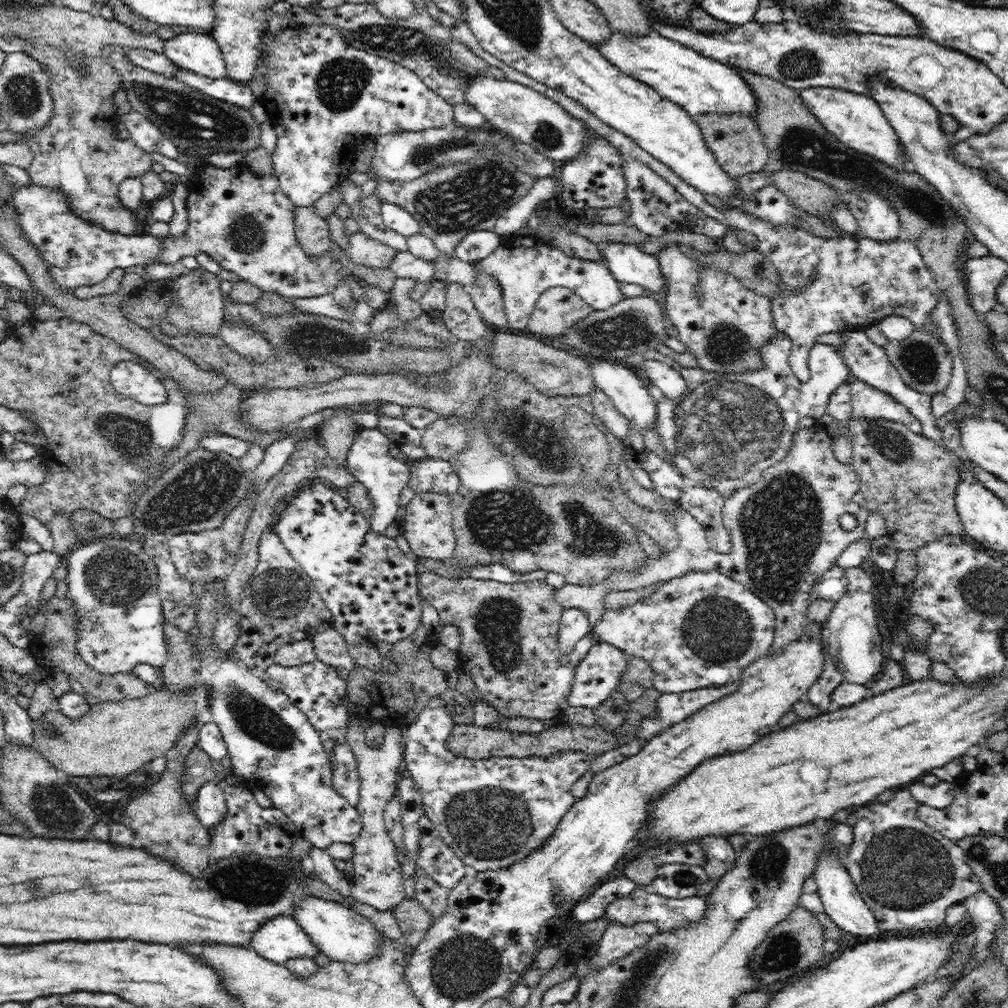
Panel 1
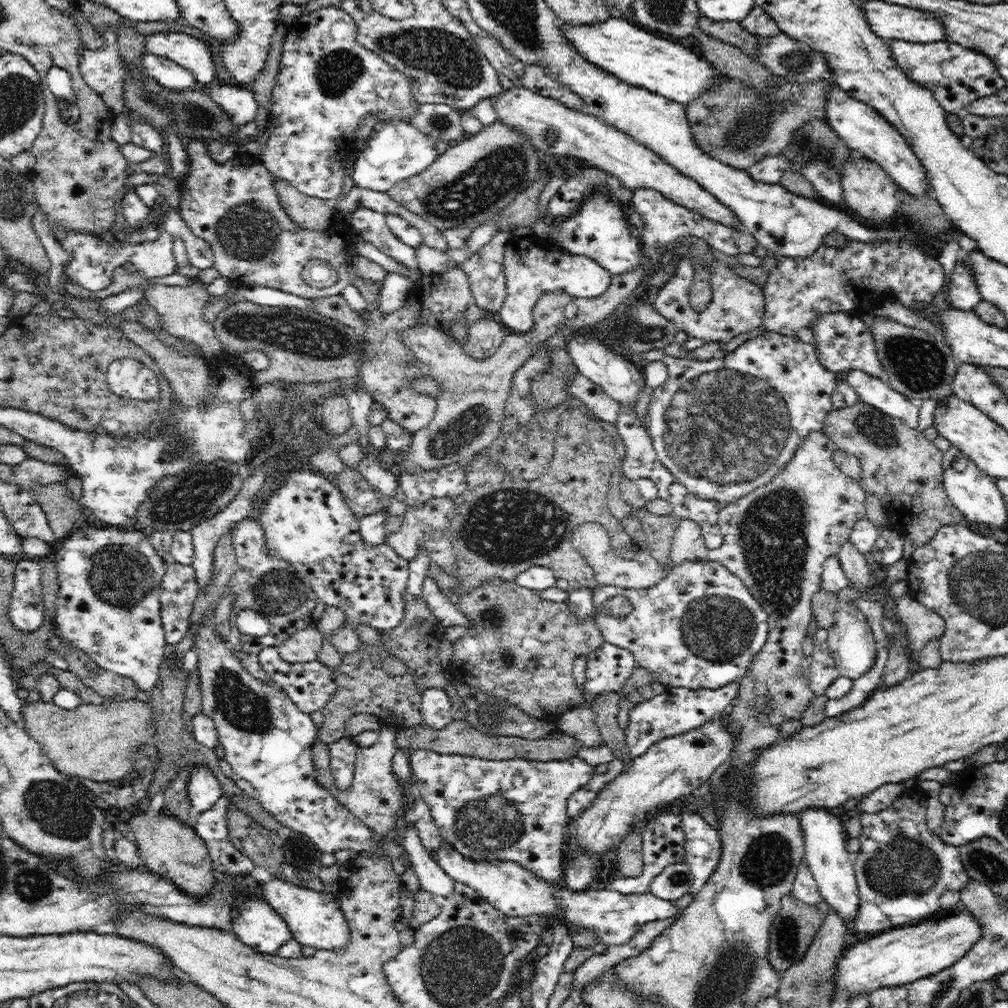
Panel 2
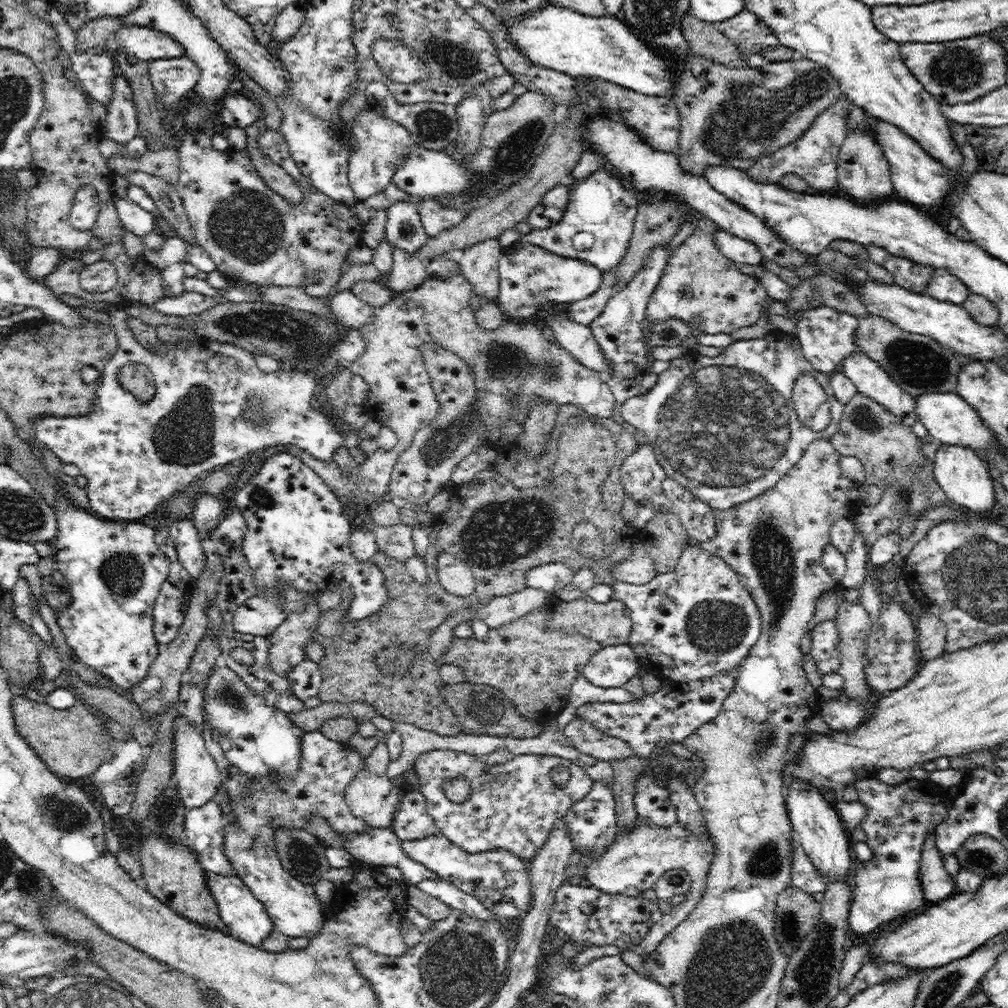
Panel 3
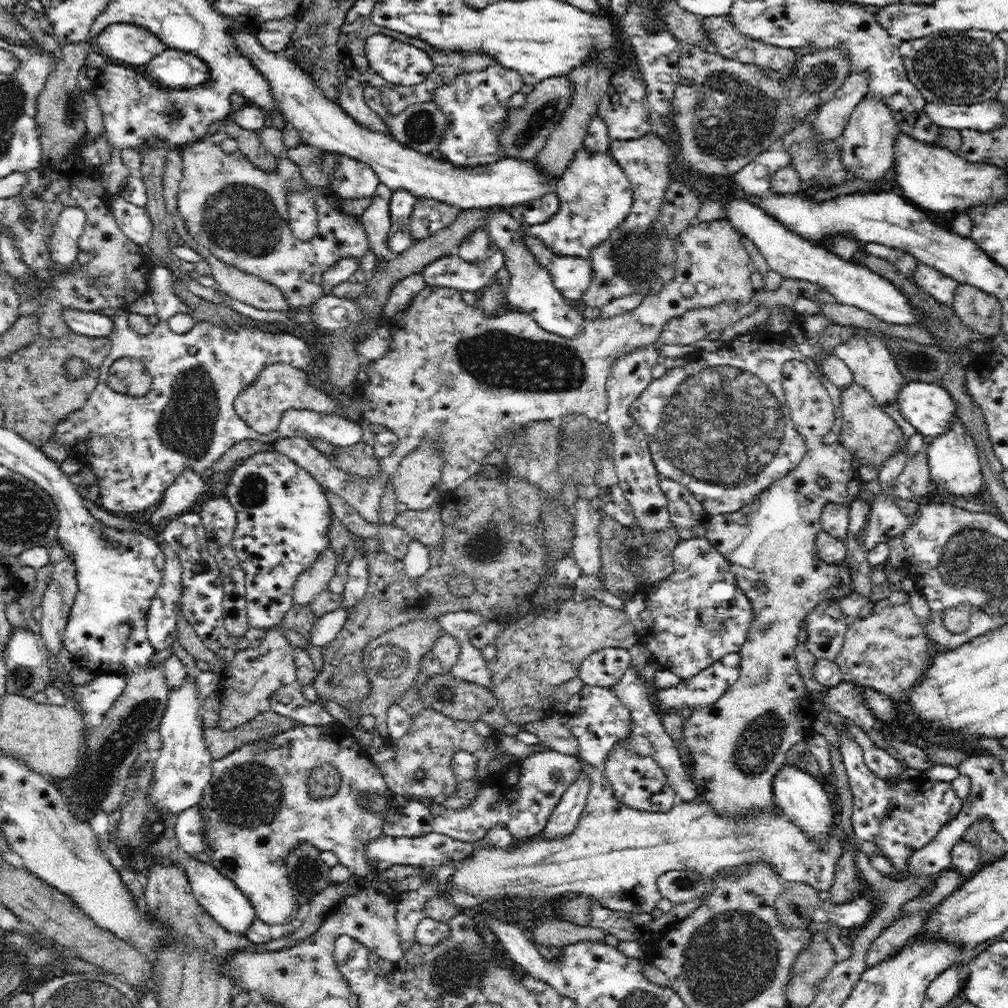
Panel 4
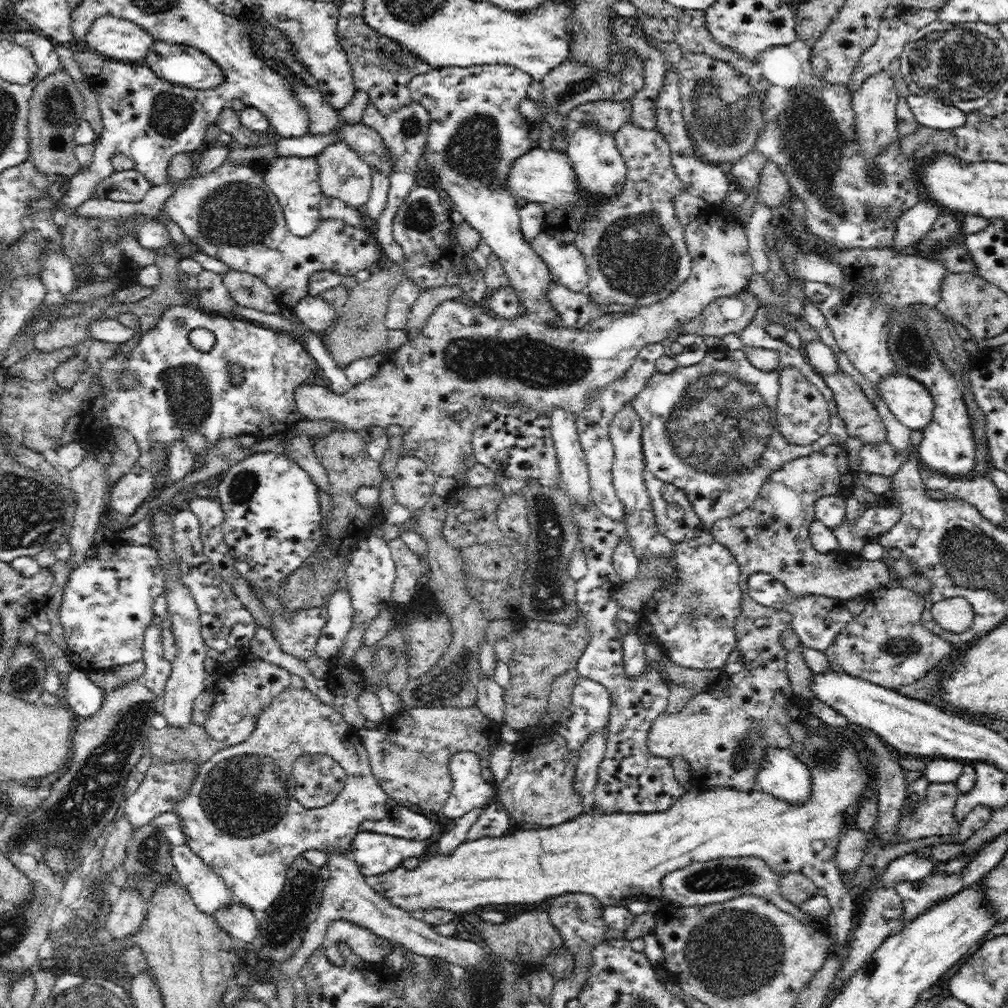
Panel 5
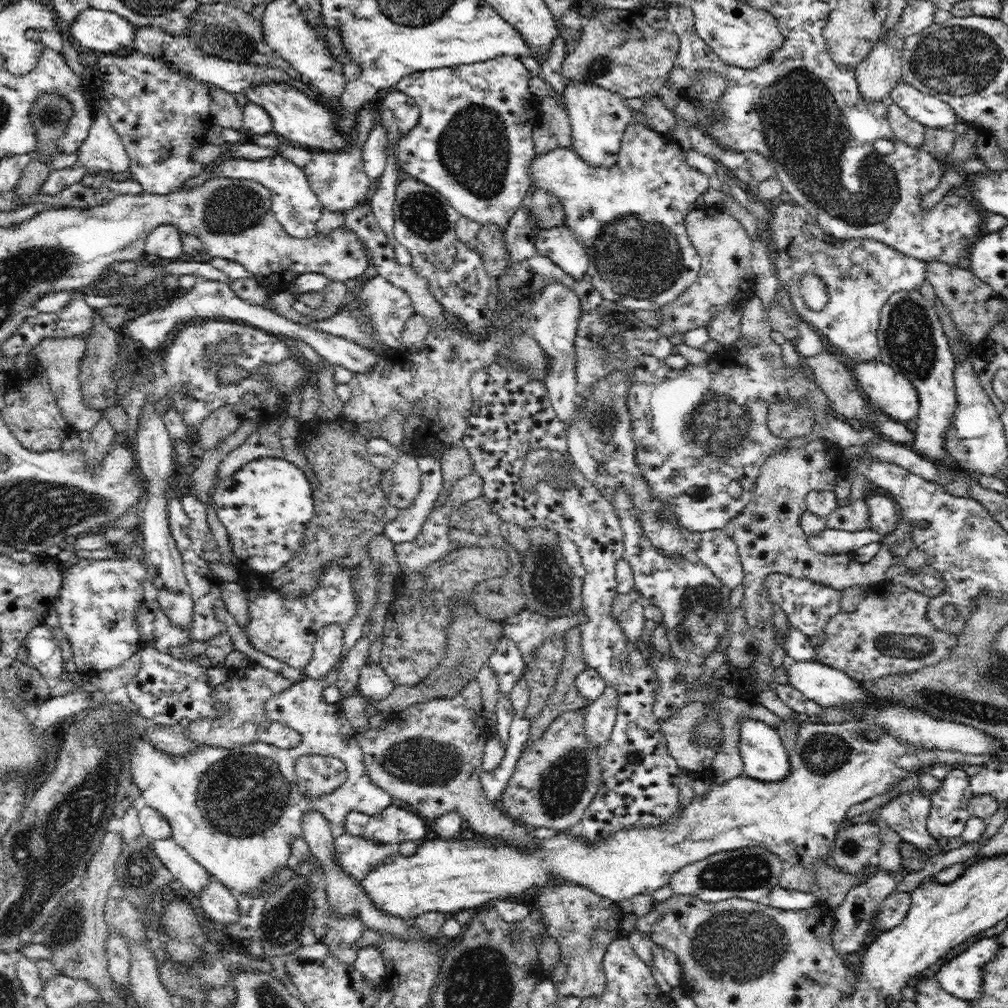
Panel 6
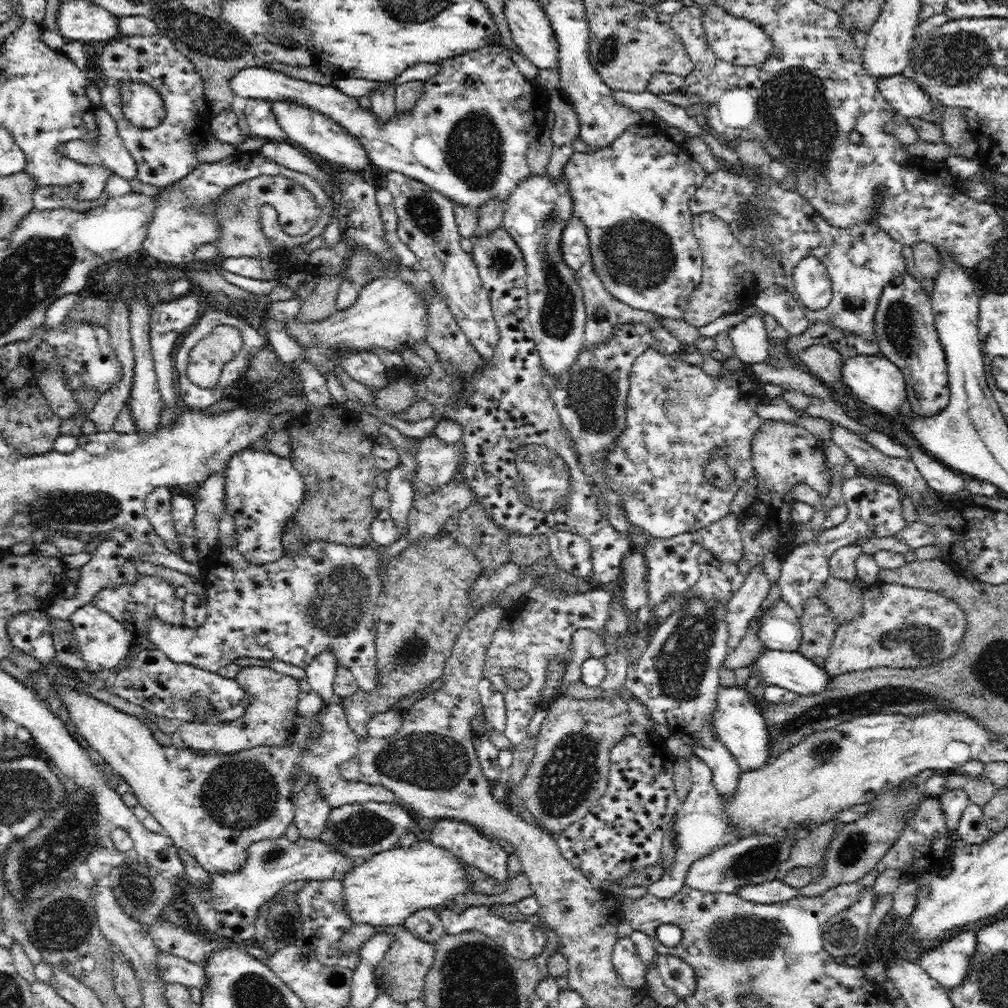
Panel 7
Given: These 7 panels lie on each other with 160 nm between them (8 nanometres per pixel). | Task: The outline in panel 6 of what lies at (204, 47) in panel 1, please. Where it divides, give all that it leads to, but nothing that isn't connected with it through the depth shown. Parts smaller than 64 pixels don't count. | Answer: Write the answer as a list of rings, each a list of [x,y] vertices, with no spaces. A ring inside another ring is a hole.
[[[86,8],[70,26],[72,37],[83,47],[98,52],[132,52],[135,27],[115,12]]]

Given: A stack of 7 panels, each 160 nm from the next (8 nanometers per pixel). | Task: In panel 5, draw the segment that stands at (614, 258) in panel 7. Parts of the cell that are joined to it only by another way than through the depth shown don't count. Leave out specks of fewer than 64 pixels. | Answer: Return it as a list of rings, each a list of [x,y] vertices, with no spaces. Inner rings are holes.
[[[624,123],[614,133],[617,149],[621,152],[627,176],[620,194],[586,204],[586,214],[575,244],[585,259],[588,268],[589,293],[598,305],[626,305],[629,307],[650,306],[672,295],[690,274],[692,256],[684,239],[684,227],[680,225],[672,204],[682,191],[691,191],[676,176],[671,163],[671,148],[664,135],[656,128],[644,130],[635,124]],[[540,146],[515,160],[515,163],[510,167],[505,188],[514,196],[524,198],[528,203],[540,203],[551,208],[565,209],[572,205],[575,207],[576,203],[587,199],[587,196],[583,196],[579,190],[579,184],[577,184],[577,178],[567,153],[552,148],[542,149]]]

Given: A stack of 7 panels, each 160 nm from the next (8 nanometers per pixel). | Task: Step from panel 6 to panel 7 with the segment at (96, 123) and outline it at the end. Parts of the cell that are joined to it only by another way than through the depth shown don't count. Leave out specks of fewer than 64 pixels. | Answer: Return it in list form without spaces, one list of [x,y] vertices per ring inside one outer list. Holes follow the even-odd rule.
[[[102,105],[94,109],[92,116],[97,122],[97,138],[92,141],[95,143],[70,140],[60,144],[56,152],[86,166],[105,166],[123,179],[132,180],[137,176],[136,161],[118,135],[116,121]]]

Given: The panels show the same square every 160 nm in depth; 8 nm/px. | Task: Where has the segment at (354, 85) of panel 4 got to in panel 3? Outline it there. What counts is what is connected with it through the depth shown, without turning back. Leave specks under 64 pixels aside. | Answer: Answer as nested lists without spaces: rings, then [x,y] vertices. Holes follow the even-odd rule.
[[[372,109],[360,112],[351,132],[355,136],[355,147],[349,156],[348,180],[358,201],[366,201],[375,194],[384,192],[392,183],[392,176],[402,160],[412,153],[412,146],[417,145],[408,129]]]

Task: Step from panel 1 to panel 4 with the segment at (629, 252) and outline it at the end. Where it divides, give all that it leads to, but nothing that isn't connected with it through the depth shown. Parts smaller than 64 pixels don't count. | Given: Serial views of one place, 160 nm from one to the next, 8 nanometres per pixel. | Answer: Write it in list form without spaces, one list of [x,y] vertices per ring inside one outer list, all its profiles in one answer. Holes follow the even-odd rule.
[[[582,146],[570,160],[568,168],[556,182],[556,195],[558,195],[558,212],[543,224],[534,224],[534,226],[524,225],[524,240],[530,235],[539,239],[550,248],[552,253],[559,256],[580,256],[584,259],[590,257],[594,247],[601,246],[605,241],[609,240],[613,230],[624,223],[624,218],[628,216],[630,208],[632,208],[632,189],[629,178],[626,176],[624,169],[613,155],[606,152],[590,152],[585,146]],[[500,250],[488,253],[485,260],[472,264],[459,256],[444,256],[428,264],[421,274],[430,286],[454,288],[460,292],[474,293],[488,287],[492,278],[505,266]]]

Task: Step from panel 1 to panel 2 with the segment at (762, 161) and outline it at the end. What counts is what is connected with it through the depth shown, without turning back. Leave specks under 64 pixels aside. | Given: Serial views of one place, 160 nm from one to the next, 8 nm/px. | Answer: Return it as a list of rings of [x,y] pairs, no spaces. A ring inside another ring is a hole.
[[[716,72],[716,84],[704,90],[700,98],[684,104],[684,110],[692,139],[702,151],[721,163],[747,170],[759,160],[780,154],[795,130],[805,122],[825,119],[827,92],[831,86],[825,80],[793,84],[771,74],[768,86],[757,90]]]

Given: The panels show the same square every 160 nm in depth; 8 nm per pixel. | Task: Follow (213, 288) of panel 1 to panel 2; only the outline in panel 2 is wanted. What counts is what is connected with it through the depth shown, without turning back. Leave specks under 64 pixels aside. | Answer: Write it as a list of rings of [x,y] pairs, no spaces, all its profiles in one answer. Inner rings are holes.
[[[120,266],[116,268],[113,282],[109,284],[110,286],[104,288],[104,290],[92,292],[92,298],[104,299],[114,294],[120,294],[124,290],[130,290],[130,288],[141,288],[141,290],[145,290],[143,299],[161,316],[164,333],[175,336],[178,340],[185,338],[185,340],[198,345],[199,354],[203,358],[214,358],[214,356],[218,356],[224,351],[222,343],[216,337],[212,323],[204,318],[204,310],[210,304],[209,299],[211,298],[211,295],[207,292],[207,285],[201,283],[198,279],[188,283],[188,286],[184,286],[184,288],[182,286],[166,286],[166,284],[160,284],[159,282],[158,284],[153,284],[149,280],[150,278],[144,278],[138,272],[126,272]]]

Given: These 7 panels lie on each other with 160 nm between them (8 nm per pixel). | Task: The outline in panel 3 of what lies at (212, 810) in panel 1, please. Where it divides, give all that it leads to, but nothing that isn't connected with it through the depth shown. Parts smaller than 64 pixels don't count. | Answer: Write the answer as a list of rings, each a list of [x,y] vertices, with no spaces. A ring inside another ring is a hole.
[[[179,716],[174,722],[174,771],[172,785],[178,790],[178,797],[184,808],[198,808],[219,792],[221,786],[220,773],[214,758],[210,756],[205,748],[205,741],[202,734],[198,733],[196,727],[188,723],[186,717]]]

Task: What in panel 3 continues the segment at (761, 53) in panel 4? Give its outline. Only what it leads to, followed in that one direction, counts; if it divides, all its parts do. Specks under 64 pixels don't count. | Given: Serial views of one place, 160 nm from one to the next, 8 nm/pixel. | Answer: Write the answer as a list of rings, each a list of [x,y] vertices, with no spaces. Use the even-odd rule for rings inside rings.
[[[746,9],[732,18],[720,21],[716,26],[728,39],[738,45],[744,58],[747,58],[750,53],[760,52],[760,48],[780,45],[774,32],[765,26],[752,11]]]

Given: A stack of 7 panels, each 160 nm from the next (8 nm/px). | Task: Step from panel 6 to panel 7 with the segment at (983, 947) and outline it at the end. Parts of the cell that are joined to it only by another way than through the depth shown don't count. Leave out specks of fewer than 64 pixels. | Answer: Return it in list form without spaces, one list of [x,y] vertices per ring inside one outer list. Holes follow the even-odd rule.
[[[962,929],[944,938],[940,948],[923,951],[918,964],[944,989],[954,989],[963,984],[974,952],[976,932]]]

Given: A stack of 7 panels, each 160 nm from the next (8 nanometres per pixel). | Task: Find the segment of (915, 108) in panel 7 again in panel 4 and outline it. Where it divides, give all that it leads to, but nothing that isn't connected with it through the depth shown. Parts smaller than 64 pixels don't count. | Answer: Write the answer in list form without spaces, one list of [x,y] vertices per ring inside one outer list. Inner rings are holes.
[[[997,97],[971,105],[926,102],[924,112],[928,113],[928,117],[935,125],[958,130],[970,128],[986,132],[996,130],[998,126],[1006,122],[1004,105],[998,101]]]

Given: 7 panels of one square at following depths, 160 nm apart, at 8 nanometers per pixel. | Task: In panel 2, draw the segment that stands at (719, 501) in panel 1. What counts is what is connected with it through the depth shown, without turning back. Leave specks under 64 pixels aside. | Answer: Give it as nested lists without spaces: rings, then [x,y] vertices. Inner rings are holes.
[[[678,480],[668,486],[669,502],[678,520],[690,519],[700,525],[701,535],[709,549],[716,549],[723,543],[718,519],[720,506],[715,500],[700,499],[692,494]]]

